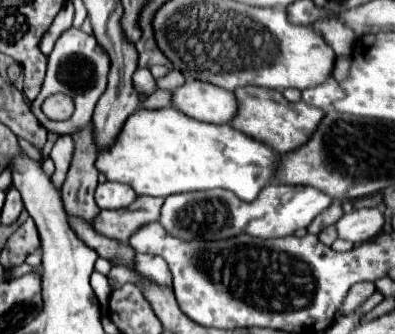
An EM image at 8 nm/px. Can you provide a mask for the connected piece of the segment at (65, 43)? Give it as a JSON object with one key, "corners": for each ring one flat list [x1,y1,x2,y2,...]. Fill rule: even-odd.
{"corners":[[67,29,55,43,55,49,51,51,51,55,47,57,47,75,45,75,45,83,43,89,39,93,39,97,31,103,31,111,33,115,39,119,39,123,47,129,53,131,57,135,73,135,79,129,89,127,91,123,91,115,95,109,95,101,103,95,105,85,107,85,107,75,109,75,109,67,111,67,111,59,105,51,105,47,95,39,95,35,87,35,81,29],[55,93,63,93,69,95,75,103,75,113,71,115,71,119,67,121,51,121,49,117,43,115,41,111,41,103]]}

